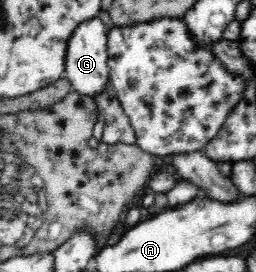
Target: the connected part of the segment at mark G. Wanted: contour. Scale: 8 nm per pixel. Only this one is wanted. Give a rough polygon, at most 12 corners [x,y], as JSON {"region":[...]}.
{"region":[[83,21],[68,41],[64,77],[95,99],[110,81],[108,31]]}

